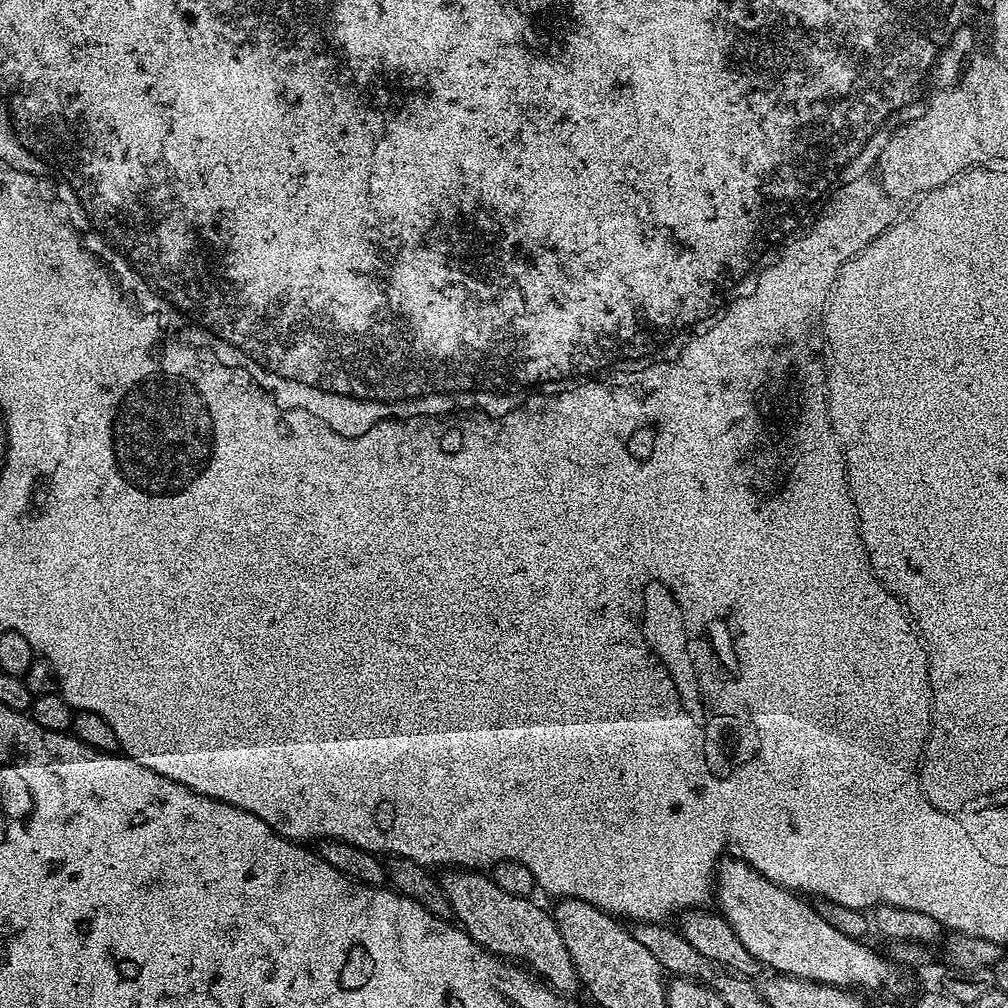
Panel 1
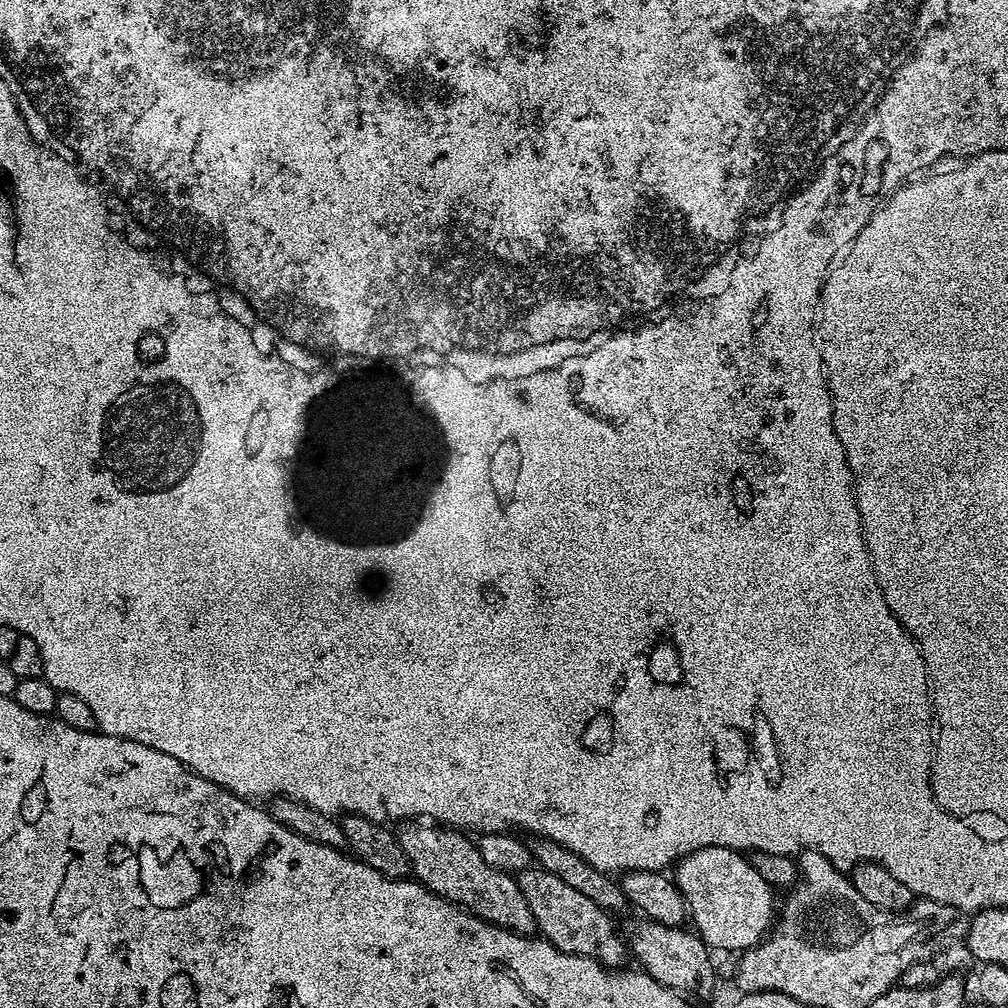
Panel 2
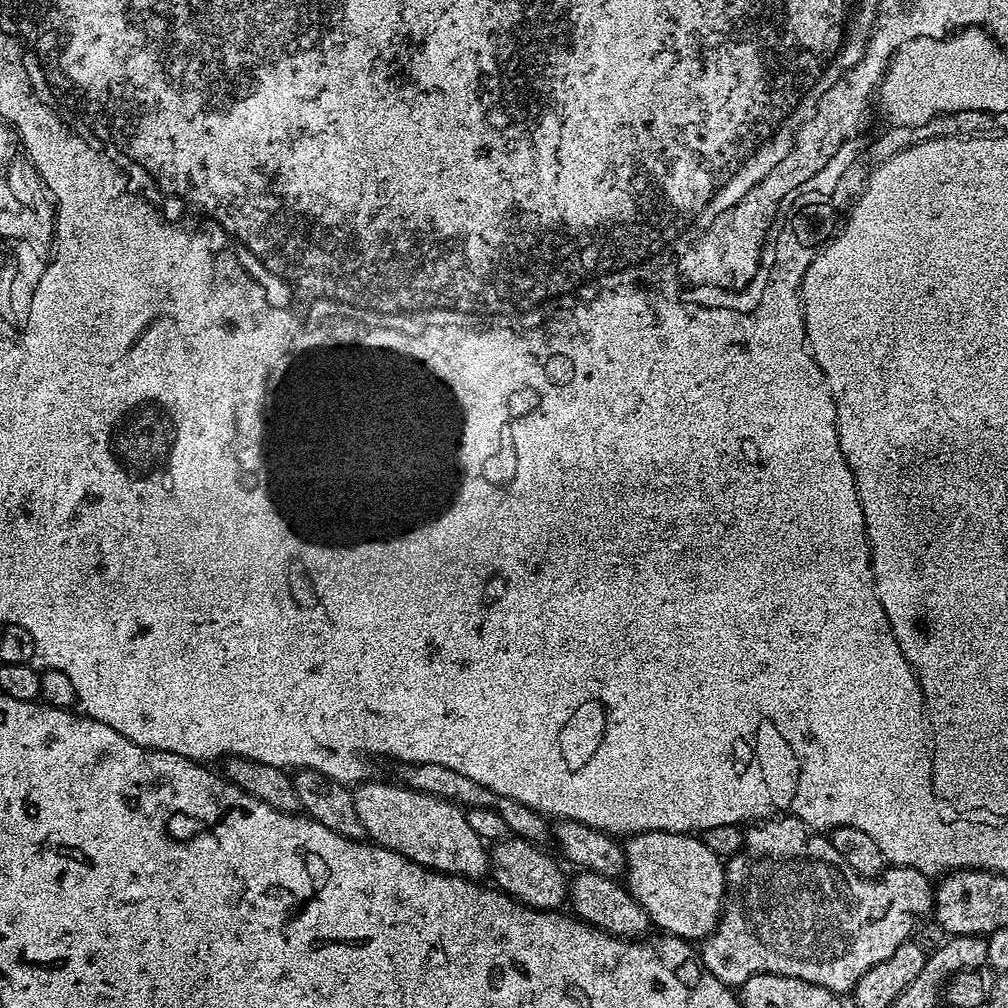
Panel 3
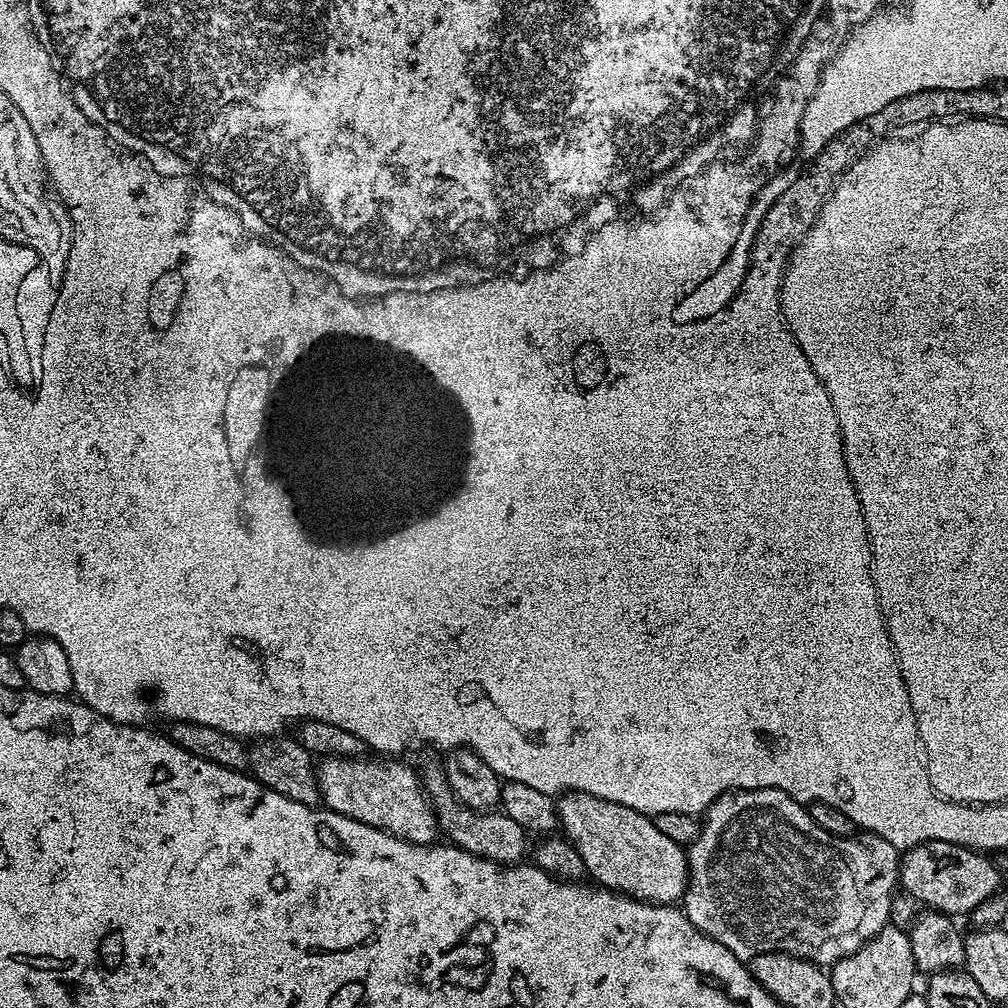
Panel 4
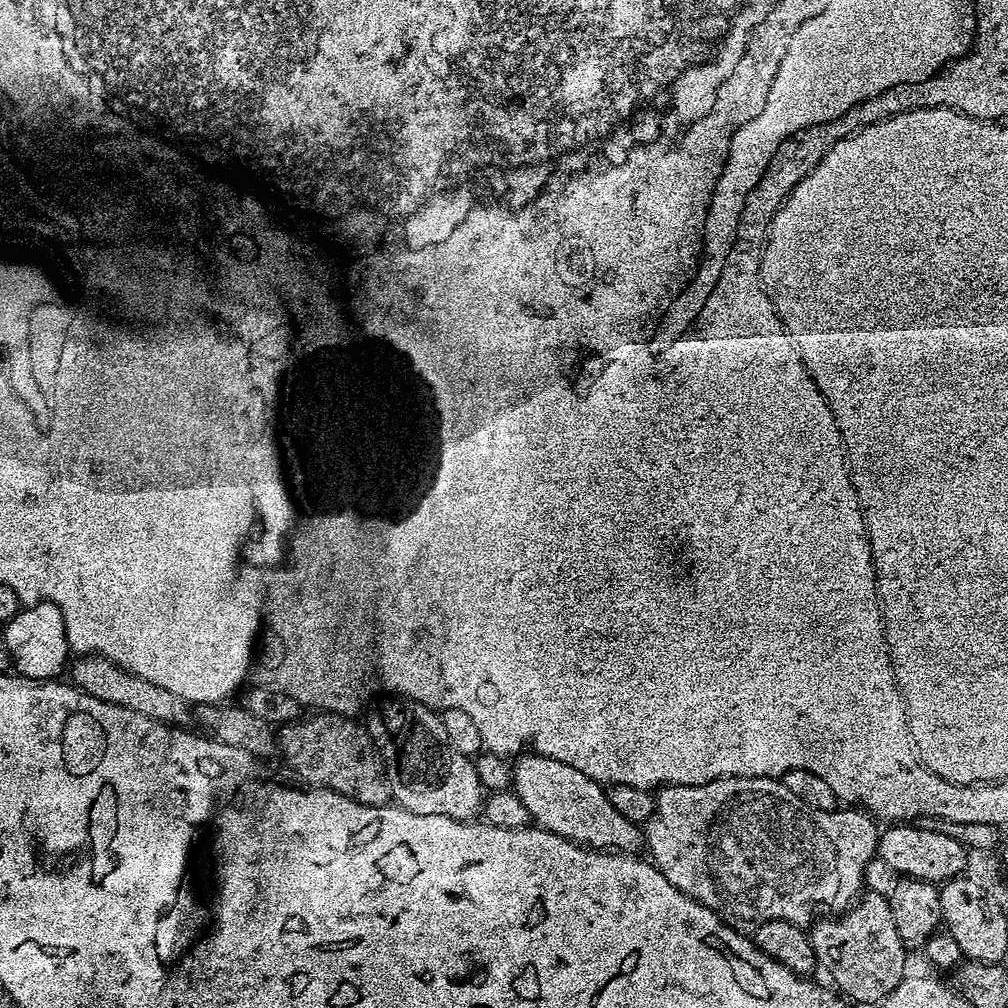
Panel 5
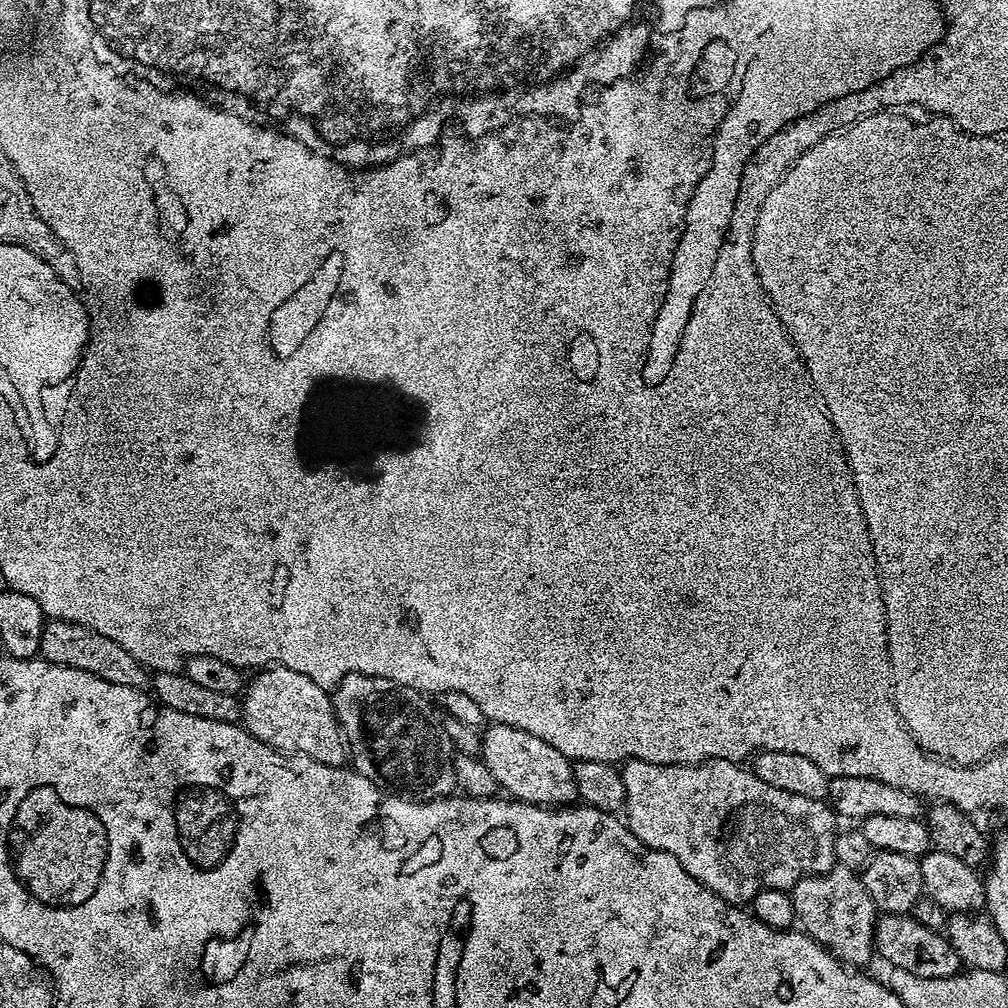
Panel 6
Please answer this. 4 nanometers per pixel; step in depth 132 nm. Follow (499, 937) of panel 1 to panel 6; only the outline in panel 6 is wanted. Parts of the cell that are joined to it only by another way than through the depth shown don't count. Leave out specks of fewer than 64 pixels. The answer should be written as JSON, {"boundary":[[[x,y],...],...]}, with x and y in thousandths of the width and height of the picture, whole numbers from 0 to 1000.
{"boundary":[[[263,661],[251,671],[240,688],[240,720],[249,730],[277,745],[307,750],[332,762],[342,757],[343,735],[337,728],[326,684],[296,665],[277,661]]]}

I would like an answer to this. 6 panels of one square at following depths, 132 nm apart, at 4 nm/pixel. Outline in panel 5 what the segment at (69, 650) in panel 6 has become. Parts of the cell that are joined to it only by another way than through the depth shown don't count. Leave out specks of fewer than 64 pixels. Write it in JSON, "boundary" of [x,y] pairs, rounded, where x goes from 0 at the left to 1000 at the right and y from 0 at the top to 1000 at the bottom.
{"boundary":[[[79,649],[70,656],[70,674],[74,682],[98,694],[104,694],[117,700],[125,700],[125,704],[133,704],[145,712],[153,712],[162,718],[188,721],[190,716],[190,702],[186,694],[177,692],[177,688],[169,688],[169,685],[161,685],[161,681],[153,681],[153,677],[145,677],[143,673],[132,667],[126,667],[122,661],[105,654],[98,649]]]}

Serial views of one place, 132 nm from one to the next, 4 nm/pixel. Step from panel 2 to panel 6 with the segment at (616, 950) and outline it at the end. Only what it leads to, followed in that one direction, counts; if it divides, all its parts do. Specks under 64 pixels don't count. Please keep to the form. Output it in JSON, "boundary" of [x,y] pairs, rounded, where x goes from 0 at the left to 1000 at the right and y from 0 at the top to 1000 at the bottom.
{"boundary":[[[348,667],[334,679],[328,688],[333,714],[337,718],[337,728],[343,735],[343,746],[350,763],[370,774],[382,784],[393,788],[408,788],[422,794],[436,794],[438,790],[449,789],[453,785],[452,769],[448,763],[450,743],[442,724],[438,724],[437,714],[429,711],[420,689],[395,677],[387,677],[378,671],[364,671],[358,667]]]}

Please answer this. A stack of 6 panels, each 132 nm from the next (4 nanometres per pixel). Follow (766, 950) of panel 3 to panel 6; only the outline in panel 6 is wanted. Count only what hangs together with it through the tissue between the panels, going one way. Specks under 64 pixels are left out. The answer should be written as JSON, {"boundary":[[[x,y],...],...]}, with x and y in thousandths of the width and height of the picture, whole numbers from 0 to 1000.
{"boundary":[[[636,754],[622,755],[614,763],[615,771],[621,784],[619,793],[618,809],[621,811],[623,821],[641,839],[649,843],[657,843],[661,847],[669,847],[673,855],[677,855],[677,863],[685,867],[696,879],[700,879],[709,889],[715,889],[721,897],[727,899],[745,898],[757,881],[767,881],[782,885],[796,871],[801,869],[814,869],[816,865],[830,860],[828,849],[828,833],[831,826],[831,810],[817,794],[796,791],[793,788],[781,787],[780,784],[772,784],[769,780],[764,780],[761,776],[756,776],[746,764],[735,760],[728,754],[698,754],[689,760],[680,760],[677,758],[650,758],[649,756],[637,756]]]}

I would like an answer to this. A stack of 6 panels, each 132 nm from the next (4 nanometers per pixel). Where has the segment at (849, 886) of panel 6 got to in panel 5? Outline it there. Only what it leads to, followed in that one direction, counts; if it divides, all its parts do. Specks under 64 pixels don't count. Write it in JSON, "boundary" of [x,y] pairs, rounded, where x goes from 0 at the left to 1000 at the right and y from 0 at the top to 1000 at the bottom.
{"boundary":[[[861,883],[844,900],[829,907],[826,913],[813,913],[804,921],[811,957],[821,963],[826,972],[824,975],[842,993],[872,997],[897,971],[899,941],[895,931],[891,931],[891,919],[887,919],[881,890]]]}

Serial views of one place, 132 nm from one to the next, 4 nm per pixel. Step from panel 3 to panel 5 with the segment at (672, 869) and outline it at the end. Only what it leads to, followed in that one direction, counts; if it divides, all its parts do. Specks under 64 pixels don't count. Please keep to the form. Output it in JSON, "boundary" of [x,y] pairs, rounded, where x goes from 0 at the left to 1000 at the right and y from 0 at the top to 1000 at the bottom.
{"boundary":[[[520,748],[508,764],[510,785],[518,800],[526,804],[529,814],[544,825],[554,827],[581,841],[631,847],[637,841],[637,825],[629,815],[621,815],[609,804],[607,791],[600,779],[587,774],[577,764],[569,764],[562,756],[554,756],[542,748]]]}

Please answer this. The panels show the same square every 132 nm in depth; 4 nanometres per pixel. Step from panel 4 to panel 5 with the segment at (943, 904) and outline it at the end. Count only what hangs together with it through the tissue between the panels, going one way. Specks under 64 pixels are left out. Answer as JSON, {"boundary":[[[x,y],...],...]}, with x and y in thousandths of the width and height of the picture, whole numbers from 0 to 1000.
{"boundary":[[[889,815],[878,820],[869,836],[869,848],[893,871],[918,873],[930,879],[953,868],[960,859],[960,846],[955,838],[930,824],[913,823],[905,815]]]}

